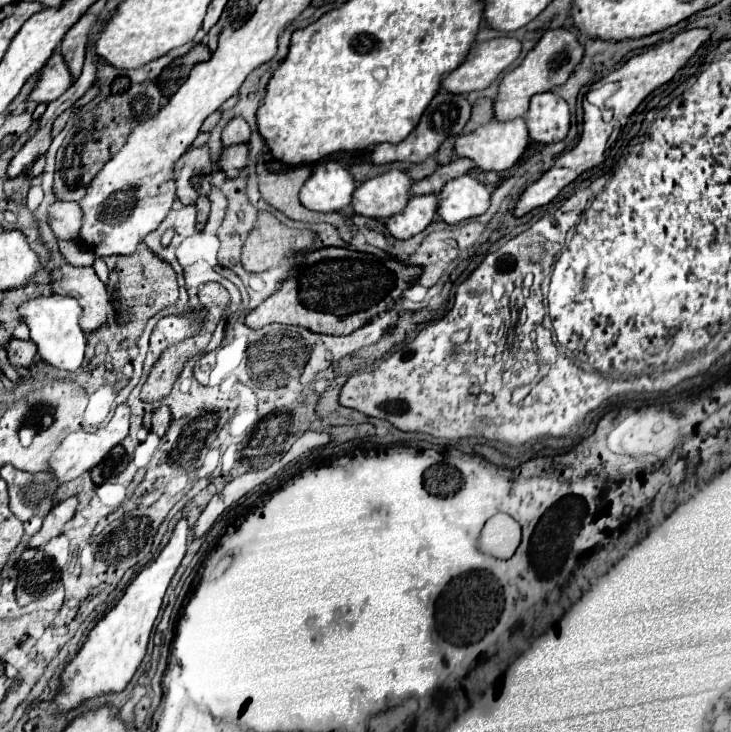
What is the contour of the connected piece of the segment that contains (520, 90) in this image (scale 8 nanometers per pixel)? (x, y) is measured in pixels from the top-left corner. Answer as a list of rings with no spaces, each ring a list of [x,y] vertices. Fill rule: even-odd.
[[[553,29],[553,31],[545,33],[535,47],[537,49],[531,49],[519,67],[511,69],[503,77],[503,81],[499,85],[499,95],[495,99],[495,119],[509,121],[509,119],[523,117],[529,109],[531,97],[537,93],[551,91],[557,85],[563,85],[571,77],[575,67],[581,63],[581,57],[585,53],[577,35],[569,29]]]

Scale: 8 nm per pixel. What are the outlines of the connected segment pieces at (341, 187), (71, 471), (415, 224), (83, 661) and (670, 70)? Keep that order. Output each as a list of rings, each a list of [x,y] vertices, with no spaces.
[[[321,161],[301,189],[301,203],[311,211],[343,211],[355,189],[357,183],[341,161]]]
[[[121,403],[121,405],[115,409],[111,421],[109,421],[105,427],[101,427],[101,429],[97,429],[97,431],[93,431],[93,433],[83,433],[83,431],[71,433],[71,435],[57,447],[57,451],[53,453],[53,457],[51,457],[51,461],[49,461],[49,471],[53,471],[53,473],[57,475],[59,483],[71,481],[71,479],[79,477],[81,473],[91,471],[115,445],[119,445],[119,443],[127,437],[127,433],[129,433],[129,419],[131,419],[131,407],[129,407],[127,403]]]
[[[415,195],[403,213],[393,215],[385,221],[389,233],[395,239],[409,239],[421,233],[437,215],[437,195]]]
[[[183,517],[171,535],[171,541],[165,545],[159,557],[131,581],[119,603],[91,629],[85,645],[61,675],[61,695],[57,693],[57,705],[59,705],[57,711],[63,713],[95,695],[109,691],[117,693],[127,687],[127,683],[131,681],[131,677],[135,675],[137,667],[141,665],[147,653],[149,635],[159,615],[165,589],[169,587],[177,567],[181,565],[187,553],[189,533],[191,533],[189,521],[187,517]]]
[[[701,27],[701,29],[689,29],[679,33],[677,37],[673,37],[671,41],[665,41],[653,49],[649,49],[647,53],[635,55],[631,57],[623,67],[619,67],[617,71],[609,73],[603,81],[619,81],[619,91],[607,101],[607,107],[613,111],[613,121],[627,121],[627,117],[632,115],[633,111],[639,107],[639,103],[657,87],[665,85],[681,67],[687,65],[687,61],[697,53],[697,49],[711,37],[713,29],[709,27]]]

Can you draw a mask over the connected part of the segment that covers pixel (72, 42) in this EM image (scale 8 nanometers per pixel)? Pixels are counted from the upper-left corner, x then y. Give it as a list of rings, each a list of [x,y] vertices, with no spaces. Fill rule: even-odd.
[[[85,13],[63,37],[61,41],[61,55],[67,61],[67,67],[71,69],[73,77],[77,79],[85,61],[85,45],[87,45],[87,37],[89,31],[93,29],[93,25],[97,23],[97,15],[95,13]]]

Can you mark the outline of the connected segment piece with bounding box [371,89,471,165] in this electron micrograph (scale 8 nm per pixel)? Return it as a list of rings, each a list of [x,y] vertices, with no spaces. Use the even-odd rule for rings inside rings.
[[[441,89],[435,99],[431,101],[431,105],[425,109],[419,125],[415,127],[415,131],[401,143],[393,145],[393,143],[379,143],[373,153],[371,159],[375,165],[385,165],[385,163],[393,163],[393,161],[407,161],[407,163],[423,163],[425,159],[433,157],[437,153],[437,149],[443,145],[443,141],[449,135],[459,135],[461,129],[465,127],[465,123],[471,117],[471,103],[467,101],[465,95],[455,95],[449,93],[445,89]]]

